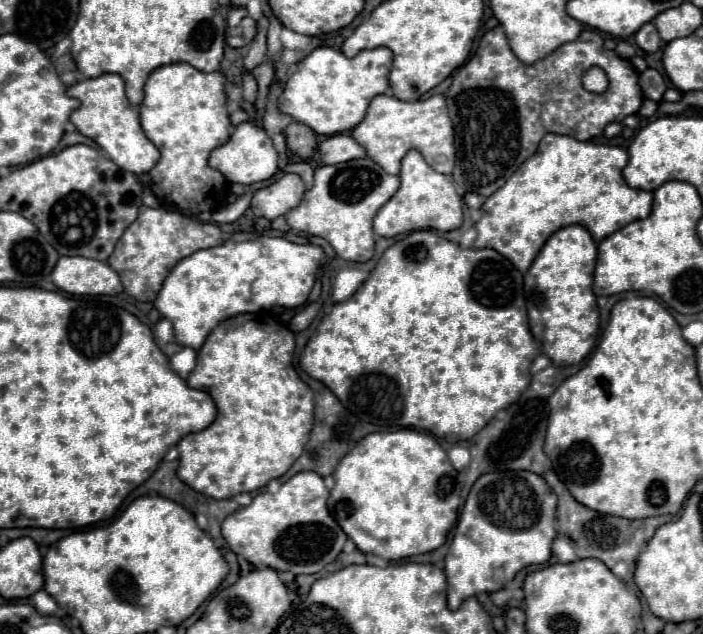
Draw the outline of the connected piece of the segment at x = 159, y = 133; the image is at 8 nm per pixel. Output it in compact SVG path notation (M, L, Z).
M188 63L162 65L150 73L140 105L140 123L162 155L148 173L148 187L160 201L172 203L178 209L192 209L194 213L216 211L224 205L228 183L220 171L208 165L210 151L230 137L224 85L226 79L220 71L202 73Z

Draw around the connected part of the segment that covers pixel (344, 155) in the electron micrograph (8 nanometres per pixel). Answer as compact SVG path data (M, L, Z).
M332 135L328 139L324 139L320 143L320 157L326 165L334 165L334 163L344 163L350 159L360 159L366 157L366 151L362 145L358 145L352 135Z

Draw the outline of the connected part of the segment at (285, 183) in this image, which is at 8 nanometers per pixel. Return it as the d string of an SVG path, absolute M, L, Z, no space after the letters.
M288 173L280 181L258 189L252 197L252 213L256 217L266 217L266 219L276 219L288 213L290 209L298 207L298 203L304 197L304 183L298 175Z

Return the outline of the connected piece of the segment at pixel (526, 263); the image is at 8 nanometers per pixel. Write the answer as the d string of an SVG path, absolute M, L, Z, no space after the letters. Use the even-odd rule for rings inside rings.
M548 133L536 151L484 201L482 217L476 223L478 239L474 247L496 249L526 273L546 239L566 225L584 225L594 241L602 241L626 223L650 215L652 193L632 189L622 177L622 169L628 165L628 151L624 147Z

